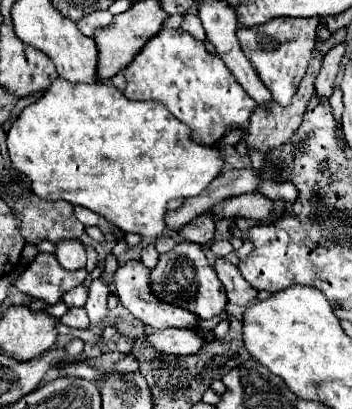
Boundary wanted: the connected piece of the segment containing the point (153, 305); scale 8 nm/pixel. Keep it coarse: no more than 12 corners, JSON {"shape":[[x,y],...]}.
{"shape":[[142,262],[118,266],[116,296],[146,326],[190,328],[206,342],[194,312],[162,302]]}

